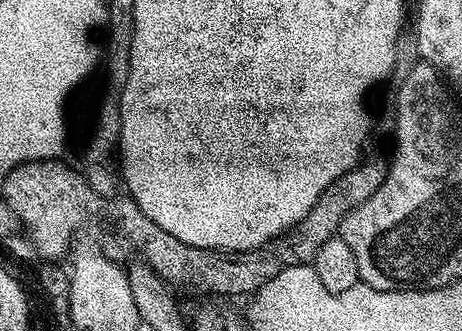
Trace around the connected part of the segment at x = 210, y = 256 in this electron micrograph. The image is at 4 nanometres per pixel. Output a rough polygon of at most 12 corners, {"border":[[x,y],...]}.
{"border":[[361,160],[300,222],[253,249],[203,249],[131,199],[124,235],[173,290],[247,298],[315,262],[342,219],[382,187]]}

